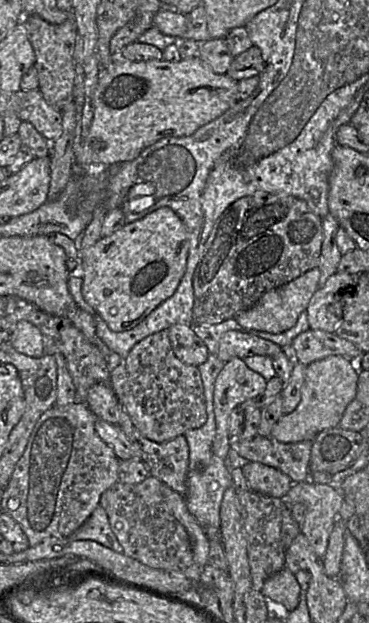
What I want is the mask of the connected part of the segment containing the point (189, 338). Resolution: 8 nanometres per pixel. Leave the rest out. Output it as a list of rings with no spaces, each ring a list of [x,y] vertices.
[[[175,324],[168,329],[168,336],[176,357],[188,365],[198,367],[211,355],[190,325]]]

